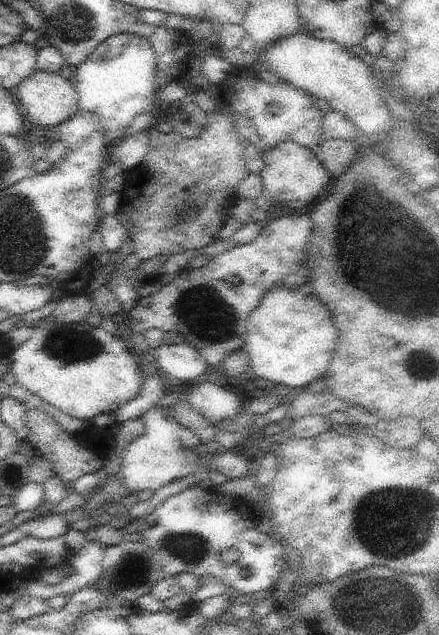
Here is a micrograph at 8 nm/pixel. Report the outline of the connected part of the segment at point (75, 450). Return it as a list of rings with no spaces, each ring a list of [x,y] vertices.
[[[27,409],[27,428],[28,435],[25,441],[33,446],[34,454],[49,460],[53,465],[55,475],[67,484],[72,485],[81,476],[95,474],[102,468],[102,459],[92,451],[92,447],[81,446],[74,434],[61,428],[53,414],[43,410]]]

